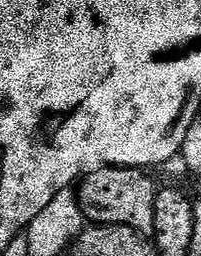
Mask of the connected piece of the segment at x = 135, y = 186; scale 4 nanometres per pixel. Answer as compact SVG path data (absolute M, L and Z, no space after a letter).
M104 166L84 175L78 186L78 197L85 219L98 226L126 225L140 234L151 235L158 186L148 174L151 173L130 166Z

